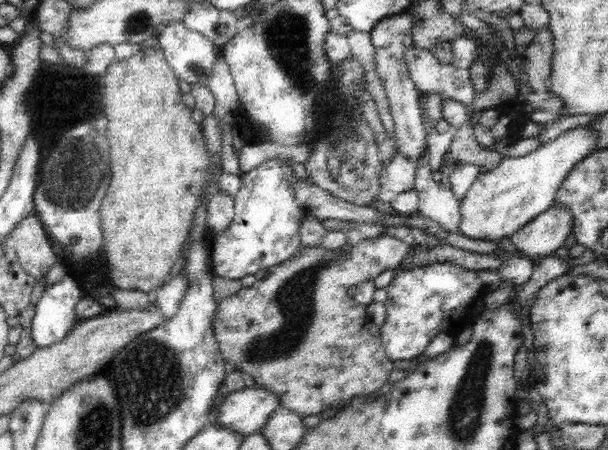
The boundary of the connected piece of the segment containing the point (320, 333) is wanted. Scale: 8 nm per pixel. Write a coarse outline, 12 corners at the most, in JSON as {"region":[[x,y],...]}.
{"region":[[394,236],[298,252],[218,304],[225,375],[302,416],[394,371],[350,288]]}

